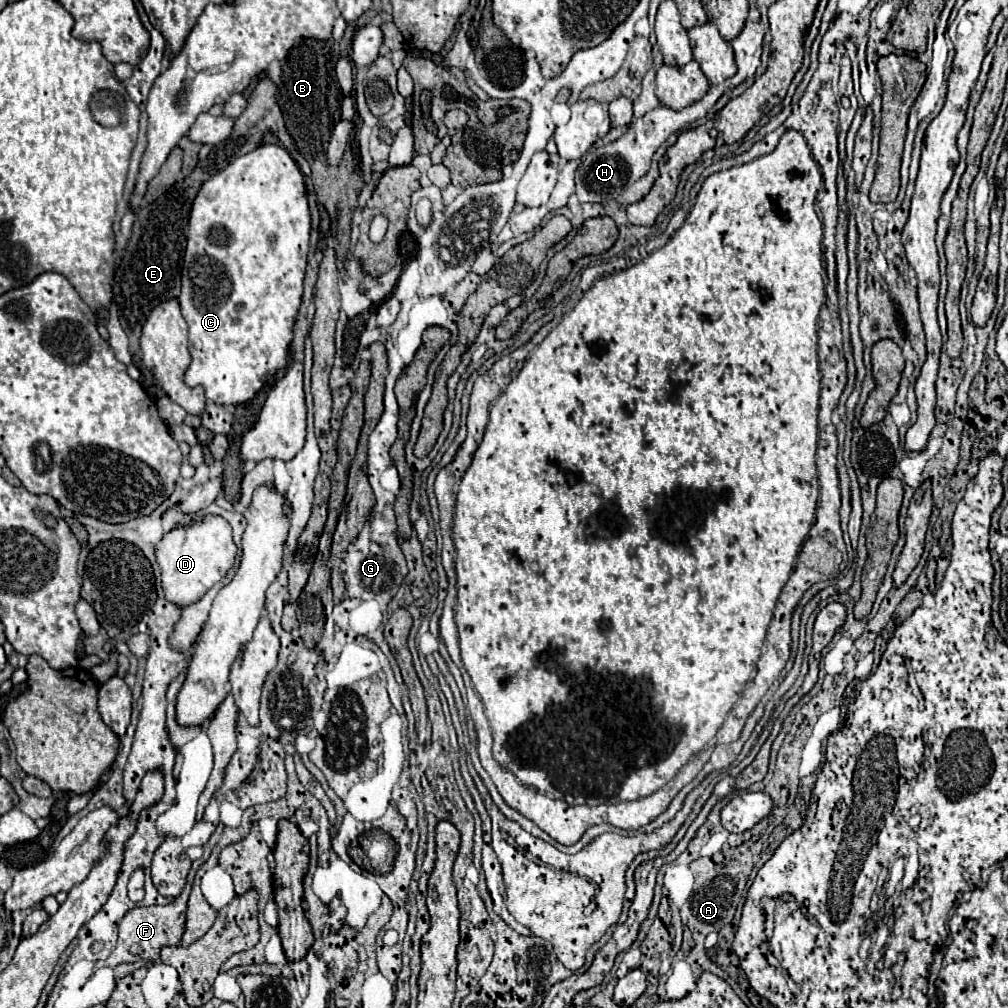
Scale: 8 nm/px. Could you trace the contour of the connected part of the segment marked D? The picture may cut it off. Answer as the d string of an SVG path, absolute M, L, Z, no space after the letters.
M209 514L189 526L175 526L169 530L157 544L155 554L163 572L165 598L183 608L199 600L213 584L225 578L227 570L233 566L237 546L233 544L229 522L223 516Z

